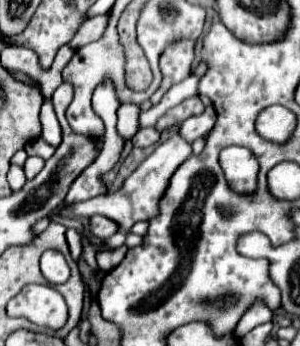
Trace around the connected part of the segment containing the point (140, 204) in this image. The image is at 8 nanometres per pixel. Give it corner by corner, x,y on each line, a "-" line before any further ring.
177,134
173,138
169,138
167,142
163,142
161,146
155,148
155,152
151,156
147,156
137,170
123,182
123,186
113,192
113,194
103,194
97,198
91,198
87,202
79,202
79,204
71,204
63,210
63,216
67,218
79,218
79,216
93,216
93,214
101,214
107,216
111,220
115,220
119,224
121,230
129,230
135,222
149,222
151,218
157,216
159,210
159,202
167,190
169,178
175,174
177,166
181,166
181,162
185,162
185,158
191,156
191,144
187,144
185,140
181,140

